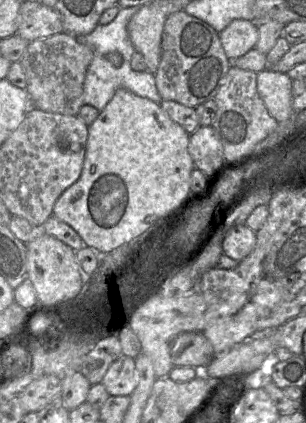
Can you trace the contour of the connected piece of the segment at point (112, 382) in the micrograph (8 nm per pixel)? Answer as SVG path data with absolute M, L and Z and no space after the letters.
M121 355L109 366L101 384L110 396L129 396L137 385L135 359Z

